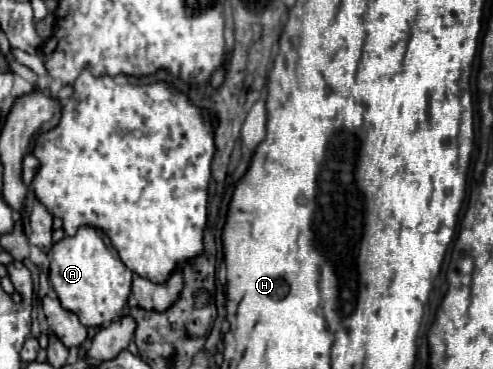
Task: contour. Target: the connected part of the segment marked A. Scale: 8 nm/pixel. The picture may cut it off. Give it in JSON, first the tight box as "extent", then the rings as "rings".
{"extent":[49,226,132,326],"rings":[[[82,226],[76,236],[66,236],[50,250],[49,276],[62,308],[74,312],[84,326],[104,326],[122,316],[132,288],[132,272],[106,246],[92,226]]]}

